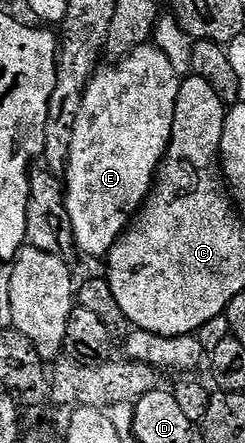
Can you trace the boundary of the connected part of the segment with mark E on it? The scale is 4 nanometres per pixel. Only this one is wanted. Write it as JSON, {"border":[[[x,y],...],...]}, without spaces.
{"border":[[[153,43],[139,47],[119,62],[98,68],[89,81],[75,125],[75,139],[71,141],[69,166],[63,174],[65,206],[67,215],[71,215],[73,228],[71,240],[87,256],[108,258],[111,247],[124,235],[130,221],[145,204],[145,198],[153,188],[157,168],[165,158],[173,137],[182,84],[175,67],[171,67],[171,59],[167,59],[167,55],[163,55],[163,51]]]}

